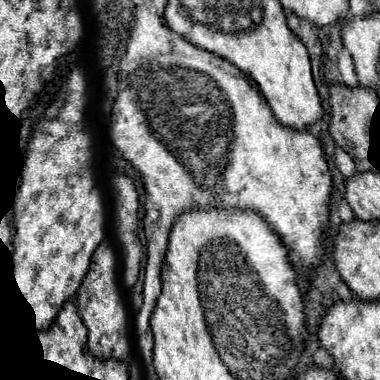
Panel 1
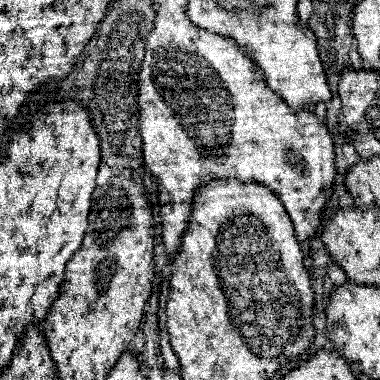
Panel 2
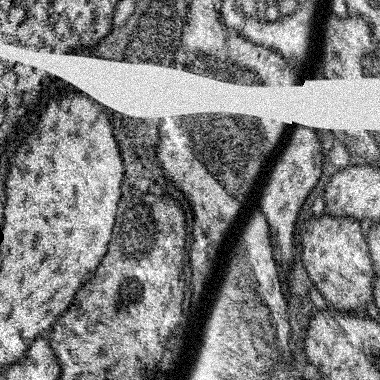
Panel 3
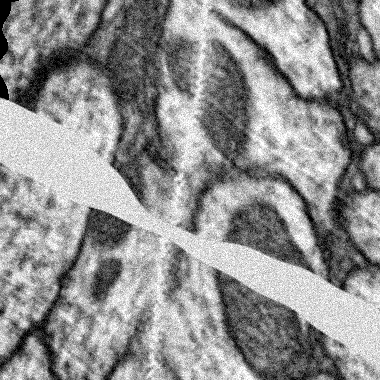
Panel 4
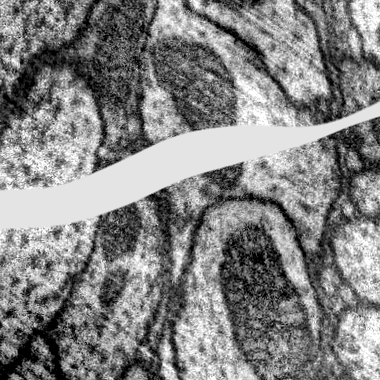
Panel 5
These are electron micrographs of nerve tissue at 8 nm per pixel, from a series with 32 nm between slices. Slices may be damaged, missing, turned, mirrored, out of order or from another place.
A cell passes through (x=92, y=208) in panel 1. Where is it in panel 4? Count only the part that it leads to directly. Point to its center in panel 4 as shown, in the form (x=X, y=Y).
(x=35, y=205)

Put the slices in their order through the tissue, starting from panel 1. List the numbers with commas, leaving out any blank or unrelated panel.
1, 3, 4, 5, 2

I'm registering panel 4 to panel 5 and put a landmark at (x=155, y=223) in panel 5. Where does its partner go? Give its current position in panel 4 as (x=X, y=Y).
(x=158, y=203)

